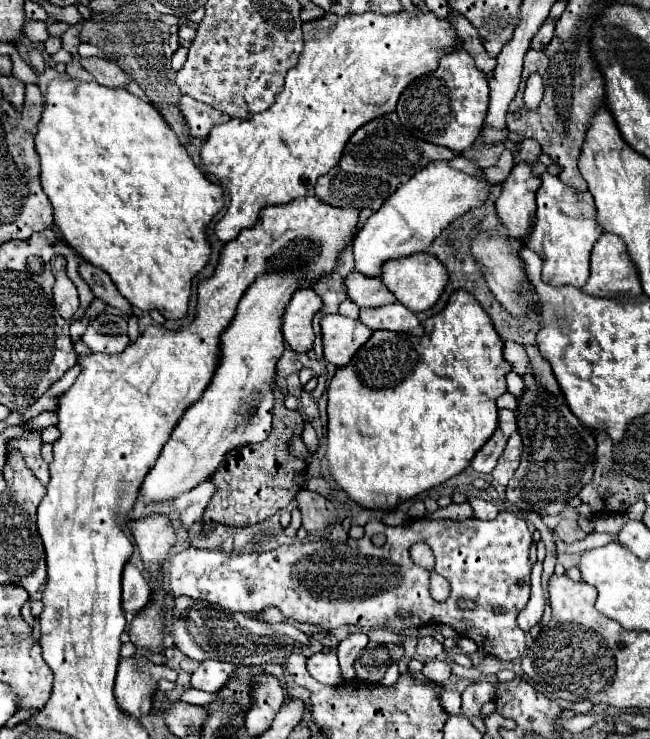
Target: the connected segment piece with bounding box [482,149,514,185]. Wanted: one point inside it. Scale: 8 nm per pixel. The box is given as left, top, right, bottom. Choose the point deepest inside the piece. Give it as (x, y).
(497, 174)

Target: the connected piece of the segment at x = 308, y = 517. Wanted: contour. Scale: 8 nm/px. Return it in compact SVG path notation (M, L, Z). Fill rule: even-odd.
M302 489L296 495L296 505L302 513L302 527L306 531L324 529L326 525L336 521L336 507L322 495Z

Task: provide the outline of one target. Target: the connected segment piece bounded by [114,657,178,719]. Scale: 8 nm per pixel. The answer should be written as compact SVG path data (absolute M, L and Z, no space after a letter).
M124 657L120 659L114 695L122 711L134 715L136 719L152 711L152 701L156 693L158 679L176 681L176 671L164 665L154 665L144 657Z

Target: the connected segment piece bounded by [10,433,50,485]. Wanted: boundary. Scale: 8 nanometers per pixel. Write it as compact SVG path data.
M24 433L22 437L18 439L12 439L10 441L10 447L16 447L24 459L26 459L26 465L32 469L32 473L40 479L42 485L48 483L50 475L48 475L48 463L42 459L40 455L40 447L42 447L42 439L40 439L40 433Z

